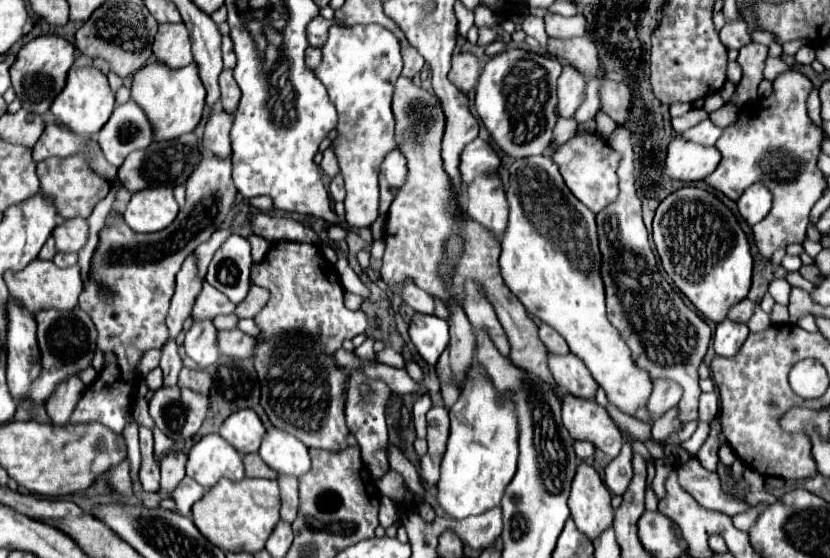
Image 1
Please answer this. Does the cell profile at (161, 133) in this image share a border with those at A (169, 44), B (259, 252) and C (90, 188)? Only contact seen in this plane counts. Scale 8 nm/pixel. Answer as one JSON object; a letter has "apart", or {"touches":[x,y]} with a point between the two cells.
{"A":{"touches":[170,66]},"B":"apart","C":"apart"}

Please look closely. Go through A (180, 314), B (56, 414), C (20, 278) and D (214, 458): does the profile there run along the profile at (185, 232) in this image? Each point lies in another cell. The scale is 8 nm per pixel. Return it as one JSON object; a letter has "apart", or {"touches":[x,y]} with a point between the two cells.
{"A":{"touches":[172,296]},"B":{"touches":[76,404]},"C":{"touches":[80,294]},"D":"apart"}

